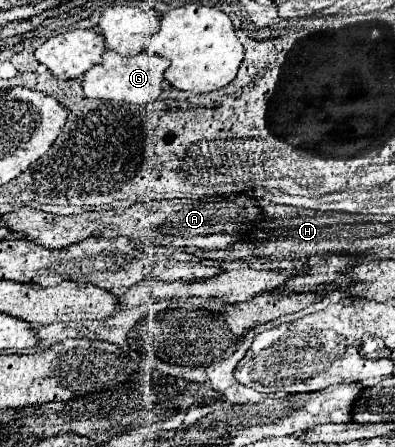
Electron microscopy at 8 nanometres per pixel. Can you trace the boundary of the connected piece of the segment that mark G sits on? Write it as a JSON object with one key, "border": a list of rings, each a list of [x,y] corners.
{"border":[[[104,51],[102,63],[90,67],[82,77],[84,95],[90,99],[108,99],[108,101],[124,101],[124,103],[150,103],[156,101],[162,93],[164,71],[170,65],[168,59],[154,53],[138,53],[136,57],[122,57],[116,51]]]}

